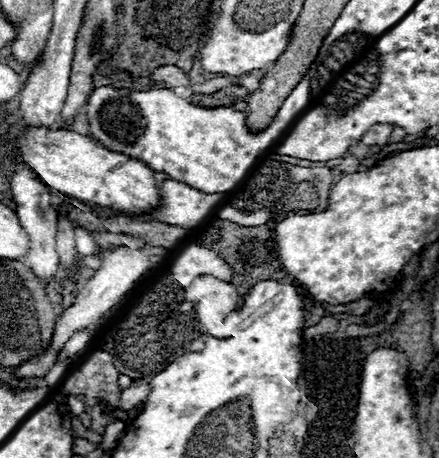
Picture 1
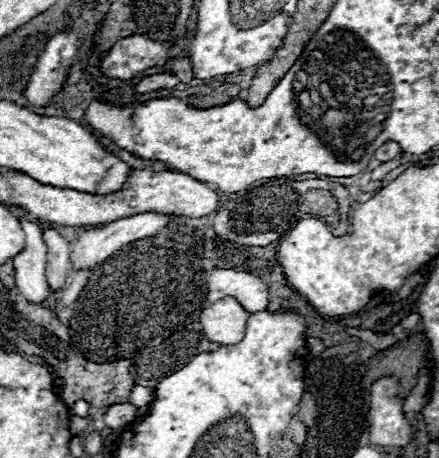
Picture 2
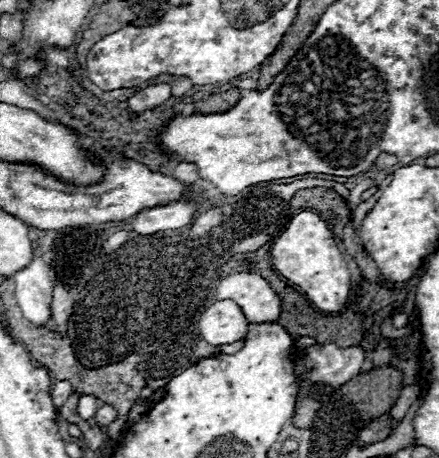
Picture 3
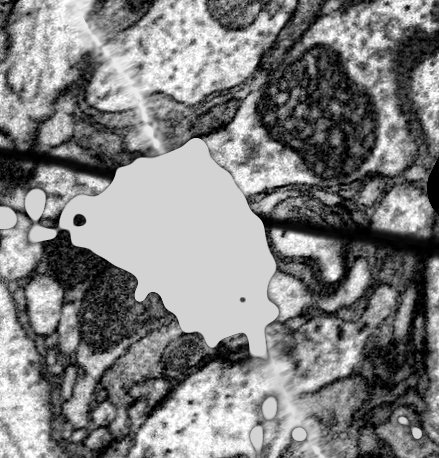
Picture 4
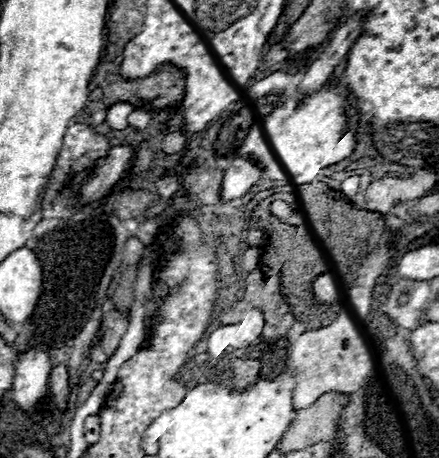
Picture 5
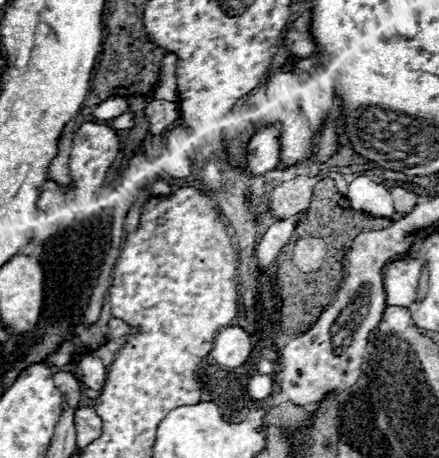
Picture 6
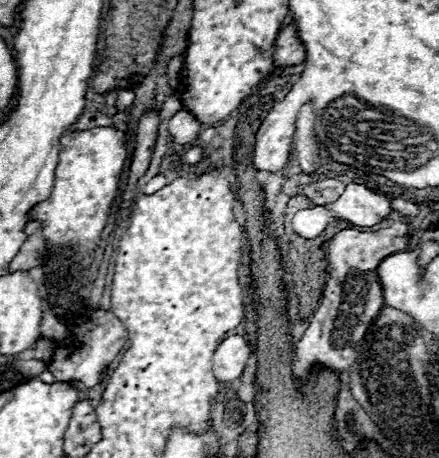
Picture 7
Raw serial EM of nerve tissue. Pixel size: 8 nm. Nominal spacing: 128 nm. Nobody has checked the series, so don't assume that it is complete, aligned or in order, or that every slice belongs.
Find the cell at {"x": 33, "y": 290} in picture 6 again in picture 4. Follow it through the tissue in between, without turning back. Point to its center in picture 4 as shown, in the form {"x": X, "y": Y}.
{"x": 21, "y": 246}

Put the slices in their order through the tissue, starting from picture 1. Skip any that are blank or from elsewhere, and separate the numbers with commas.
1, 2, 3, 4, 5, 6, 7

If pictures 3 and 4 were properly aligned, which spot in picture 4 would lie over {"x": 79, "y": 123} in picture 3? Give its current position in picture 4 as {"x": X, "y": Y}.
{"x": 77, "y": 143}

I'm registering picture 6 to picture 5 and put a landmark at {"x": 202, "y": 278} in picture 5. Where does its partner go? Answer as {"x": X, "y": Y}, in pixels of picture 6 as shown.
{"x": 202, "y": 274}

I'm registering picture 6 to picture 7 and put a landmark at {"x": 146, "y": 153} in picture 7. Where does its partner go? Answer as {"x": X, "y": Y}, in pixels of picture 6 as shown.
{"x": 143, "y": 157}

